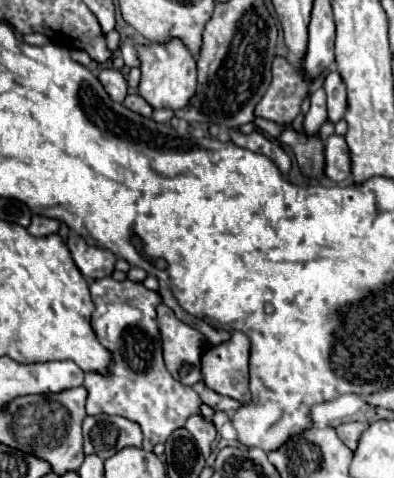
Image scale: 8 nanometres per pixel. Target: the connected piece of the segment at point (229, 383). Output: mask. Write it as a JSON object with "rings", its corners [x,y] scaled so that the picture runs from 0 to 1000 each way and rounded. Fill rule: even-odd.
{"rings":[[[589,695],[589,707],[548,728],[528,724],[513,745],[518,799],[553,824],[584,828],[614,845],[640,837],[629,812],[629,749],[635,711],[614,695]]]}

